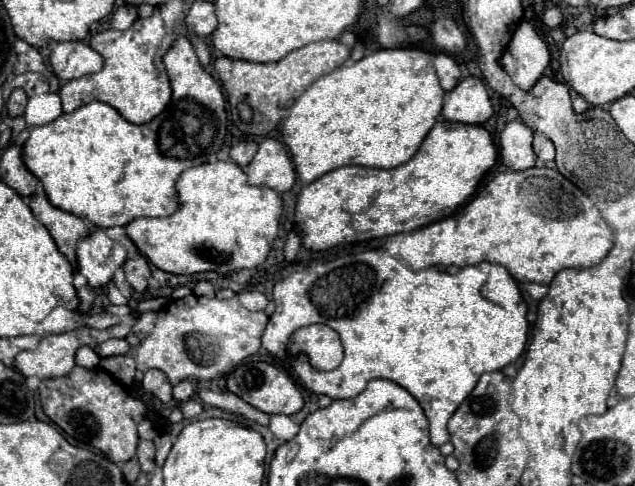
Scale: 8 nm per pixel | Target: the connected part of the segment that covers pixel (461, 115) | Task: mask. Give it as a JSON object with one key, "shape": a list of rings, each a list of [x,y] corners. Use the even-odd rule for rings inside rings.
{"shape":[[[479,77],[463,79],[453,91],[447,91],[443,103],[443,117],[453,123],[481,125],[493,115],[487,89]]]}

